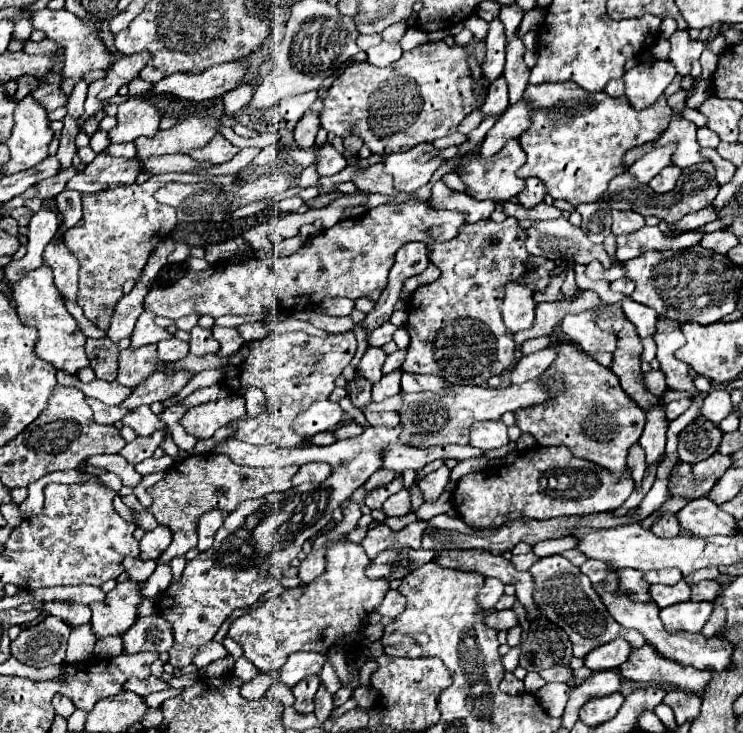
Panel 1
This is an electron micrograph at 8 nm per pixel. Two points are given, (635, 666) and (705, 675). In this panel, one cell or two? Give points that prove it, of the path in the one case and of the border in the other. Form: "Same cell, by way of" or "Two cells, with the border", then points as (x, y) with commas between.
Same cell, by way of (646, 671)

